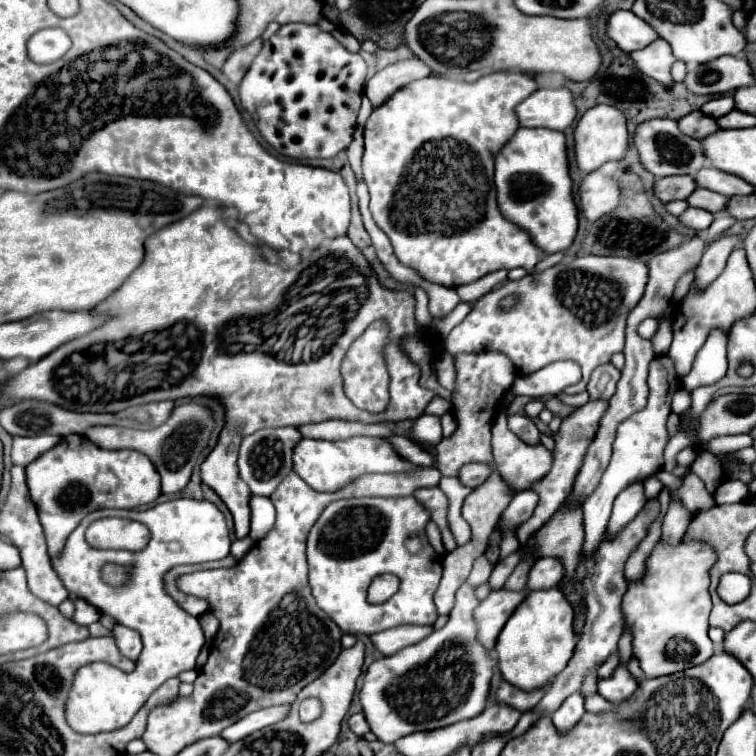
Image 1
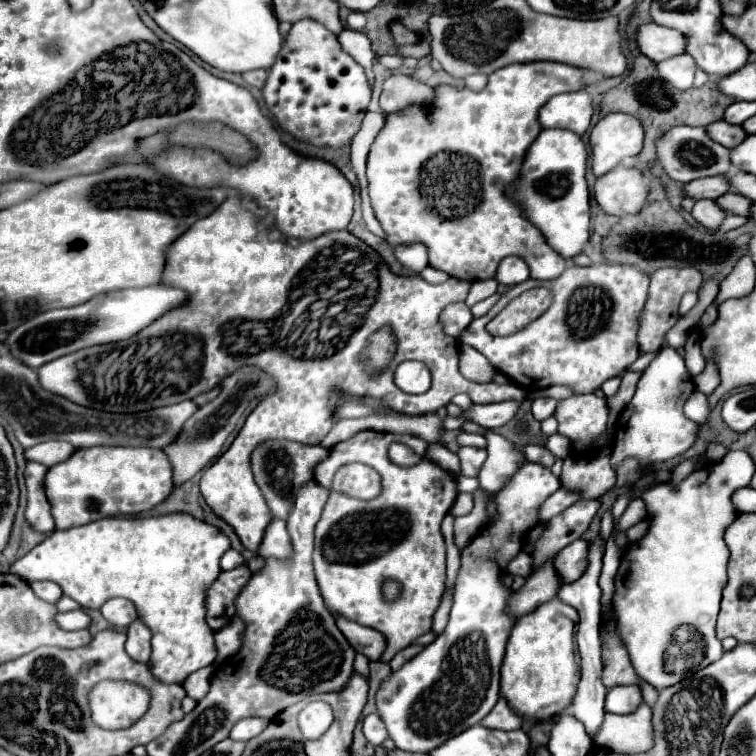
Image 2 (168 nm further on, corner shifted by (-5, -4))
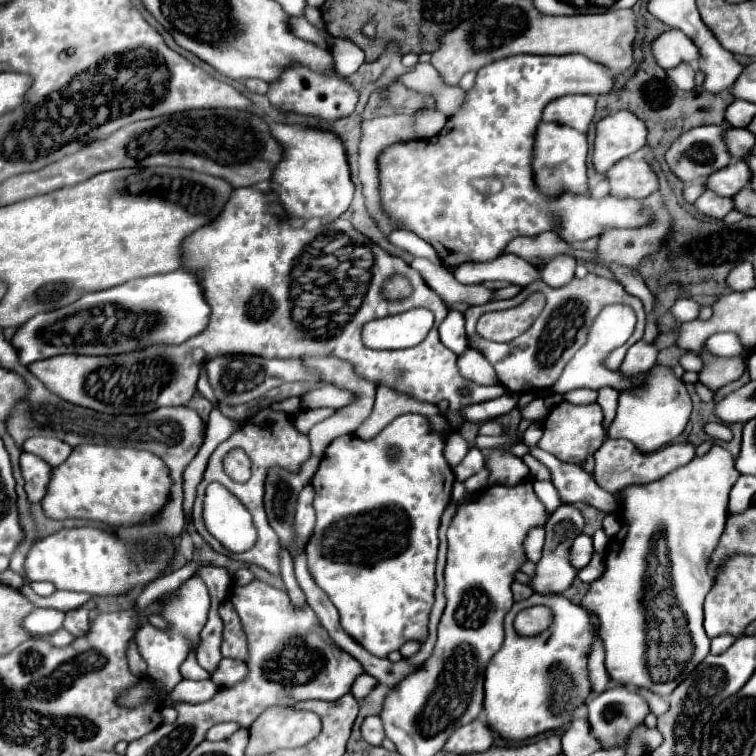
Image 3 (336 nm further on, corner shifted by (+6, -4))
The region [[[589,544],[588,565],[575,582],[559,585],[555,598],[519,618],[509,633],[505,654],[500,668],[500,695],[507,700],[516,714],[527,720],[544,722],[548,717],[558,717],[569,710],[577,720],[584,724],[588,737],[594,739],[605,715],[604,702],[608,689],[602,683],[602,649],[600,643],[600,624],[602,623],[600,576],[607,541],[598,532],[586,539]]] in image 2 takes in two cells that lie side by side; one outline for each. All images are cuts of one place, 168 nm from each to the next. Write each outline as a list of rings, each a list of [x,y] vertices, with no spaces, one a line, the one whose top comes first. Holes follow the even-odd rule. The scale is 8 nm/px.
[[[598,532],[593,538],[586,539],[589,544],[588,565],[584,573],[575,582],[559,585],[556,597],[577,610],[579,623],[576,625],[576,649],[580,661],[580,679],[576,687],[569,712],[584,724],[588,737],[594,739],[605,715],[604,702],[608,689],[602,683],[602,649],[600,643],[600,624],[602,623],[600,576],[603,569],[603,557],[607,541]]]
[[[555,597],[519,618],[509,633],[500,668],[500,695],[507,700],[516,714],[527,720],[544,722],[569,710],[580,679],[580,661],[576,649],[577,610]]]

